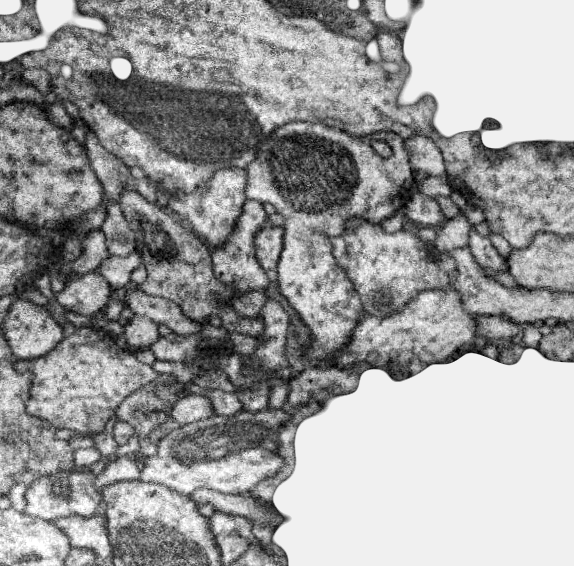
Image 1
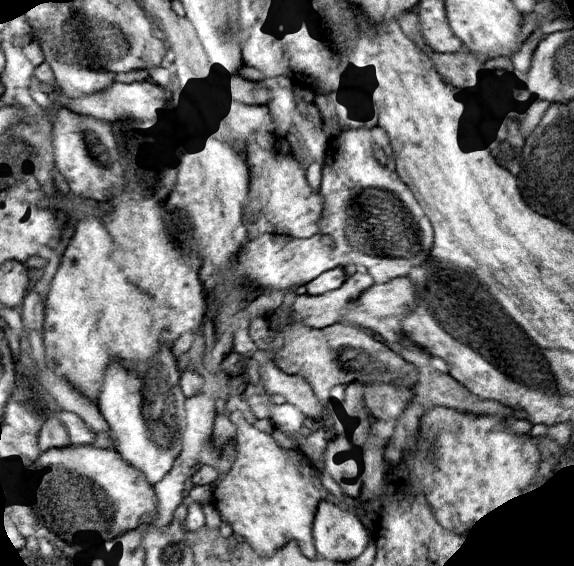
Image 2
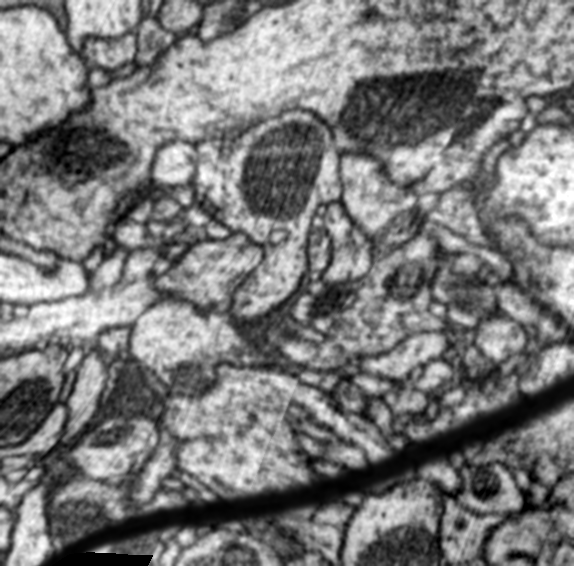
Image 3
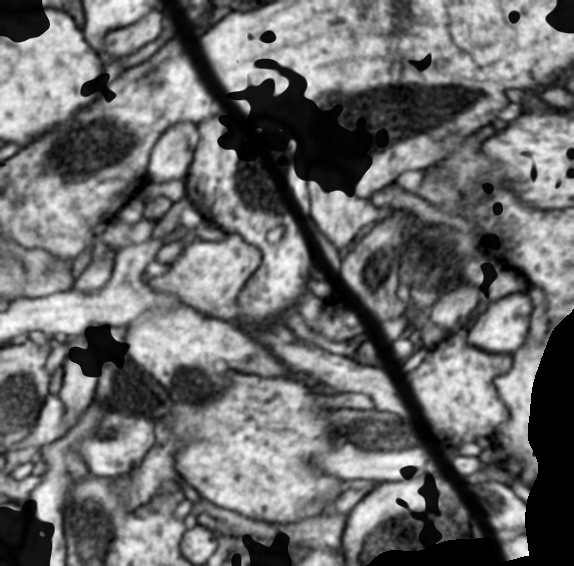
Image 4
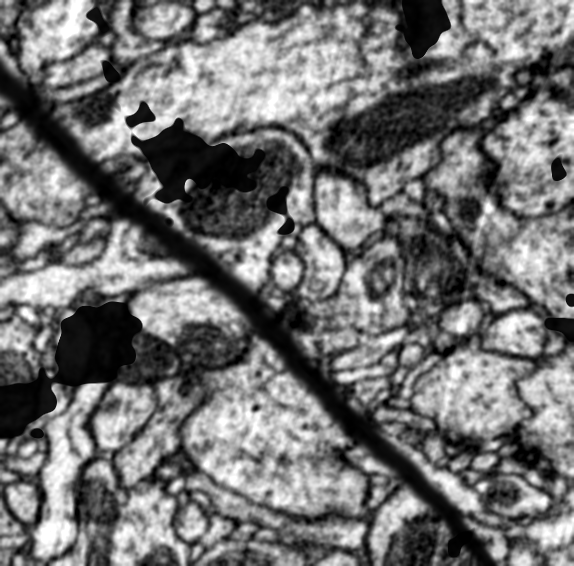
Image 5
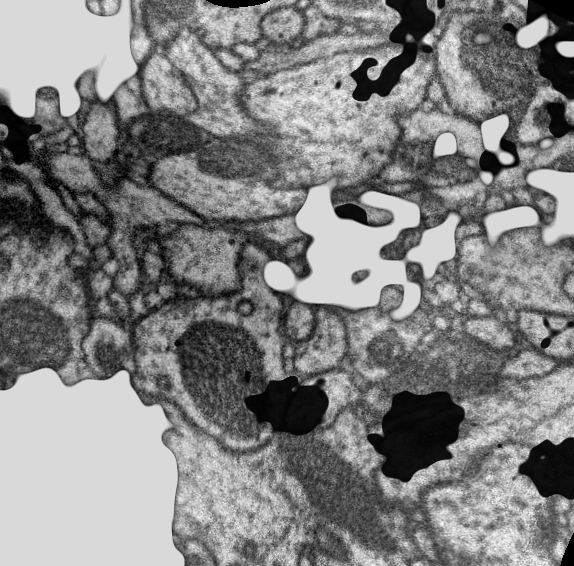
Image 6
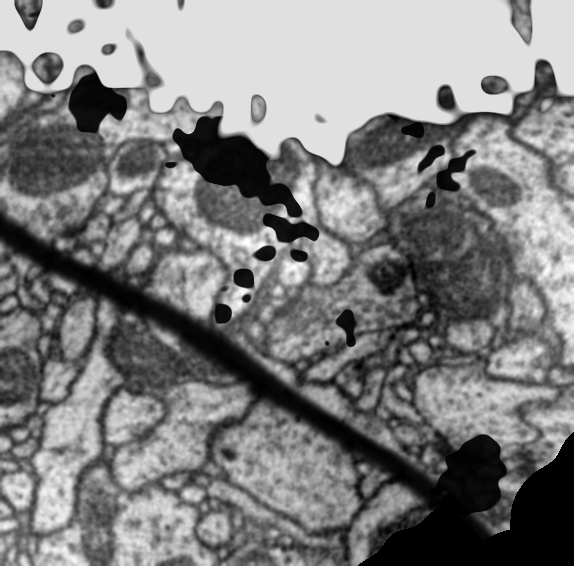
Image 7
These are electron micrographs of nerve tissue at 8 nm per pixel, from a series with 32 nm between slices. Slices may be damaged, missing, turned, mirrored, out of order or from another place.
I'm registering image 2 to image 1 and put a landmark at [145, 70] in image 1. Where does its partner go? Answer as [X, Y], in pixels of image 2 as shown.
[542, 339]

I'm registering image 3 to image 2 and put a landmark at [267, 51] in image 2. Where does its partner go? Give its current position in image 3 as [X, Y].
[76, 229]

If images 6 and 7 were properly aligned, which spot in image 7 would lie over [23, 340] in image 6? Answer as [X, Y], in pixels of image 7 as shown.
[52, 149]

